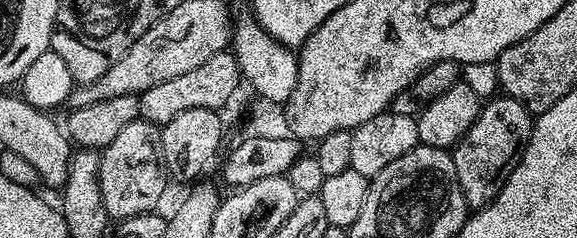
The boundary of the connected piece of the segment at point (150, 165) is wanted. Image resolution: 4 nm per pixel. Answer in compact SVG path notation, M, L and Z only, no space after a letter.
M139 120L126 125L100 154L100 196L111 219L121 220L157 211L168 175L162 164L162 135L154 123Z

